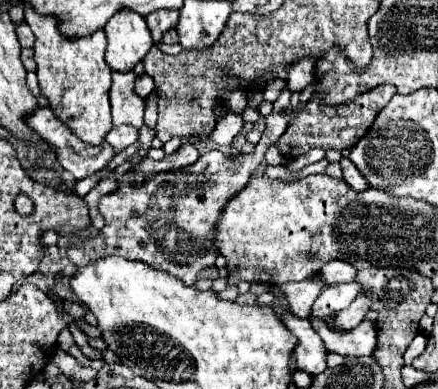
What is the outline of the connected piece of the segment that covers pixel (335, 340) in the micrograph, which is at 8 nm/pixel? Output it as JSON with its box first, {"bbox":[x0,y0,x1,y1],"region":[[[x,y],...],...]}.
{"bbox":[308,317,378,357],"region":[[[308,317],[308,319],[314,331],[326,343],[326,349],[332,353],[362,357],[362,355],[372,355],[378,345],[378,323],[376,321],[366,319],[358,327],[350,329],[350,333],[336,335],[334,331],[330,331],[330,327],[324,321],[318,321],[318,317]]]}

